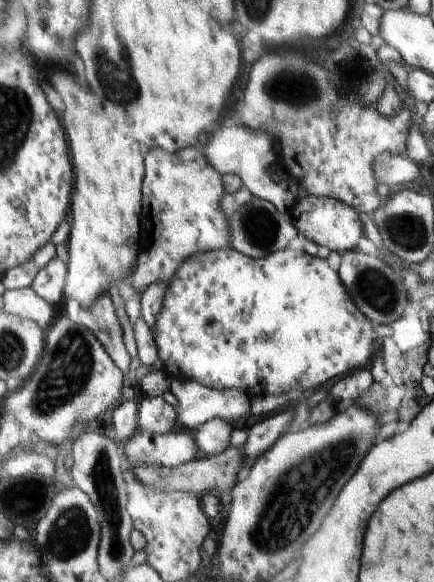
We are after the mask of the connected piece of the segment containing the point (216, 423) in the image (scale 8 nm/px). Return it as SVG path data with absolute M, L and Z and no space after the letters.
M213 418L206 424L199 426L193 437L198 444L198 450L202 456L214 456L224 452L233 431L232 423Z

